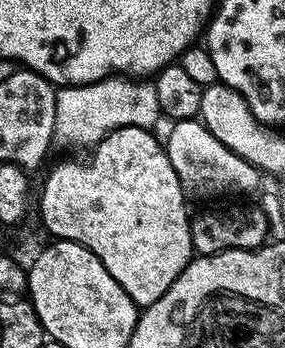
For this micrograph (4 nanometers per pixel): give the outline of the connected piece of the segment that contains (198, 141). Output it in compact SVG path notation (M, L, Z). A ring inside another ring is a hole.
M179 119L169 126L170 132L164 135L166 156L172 161L172 169L176 169L176 177L180 177L180 185L187 196L199 195L206 199L209 195L226 195L229 191L254 191L261 185L263 172L216 141L201 119Z

